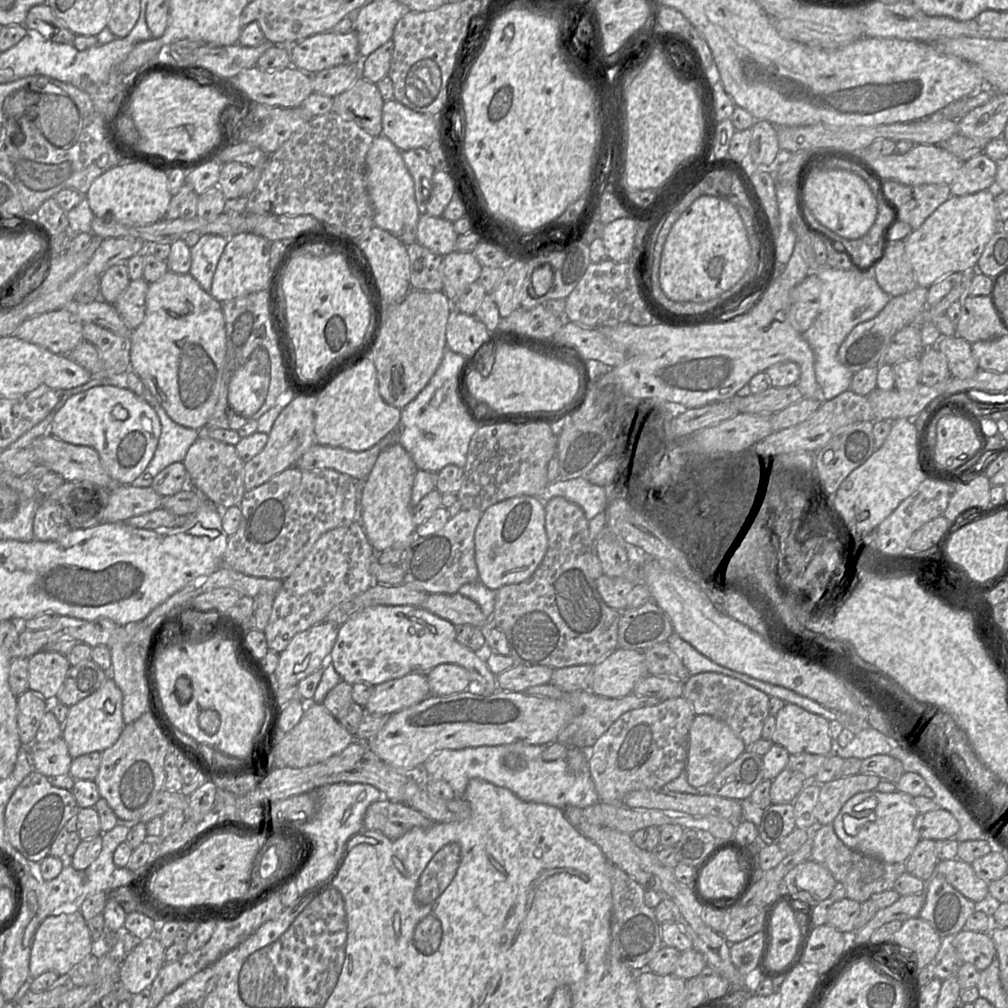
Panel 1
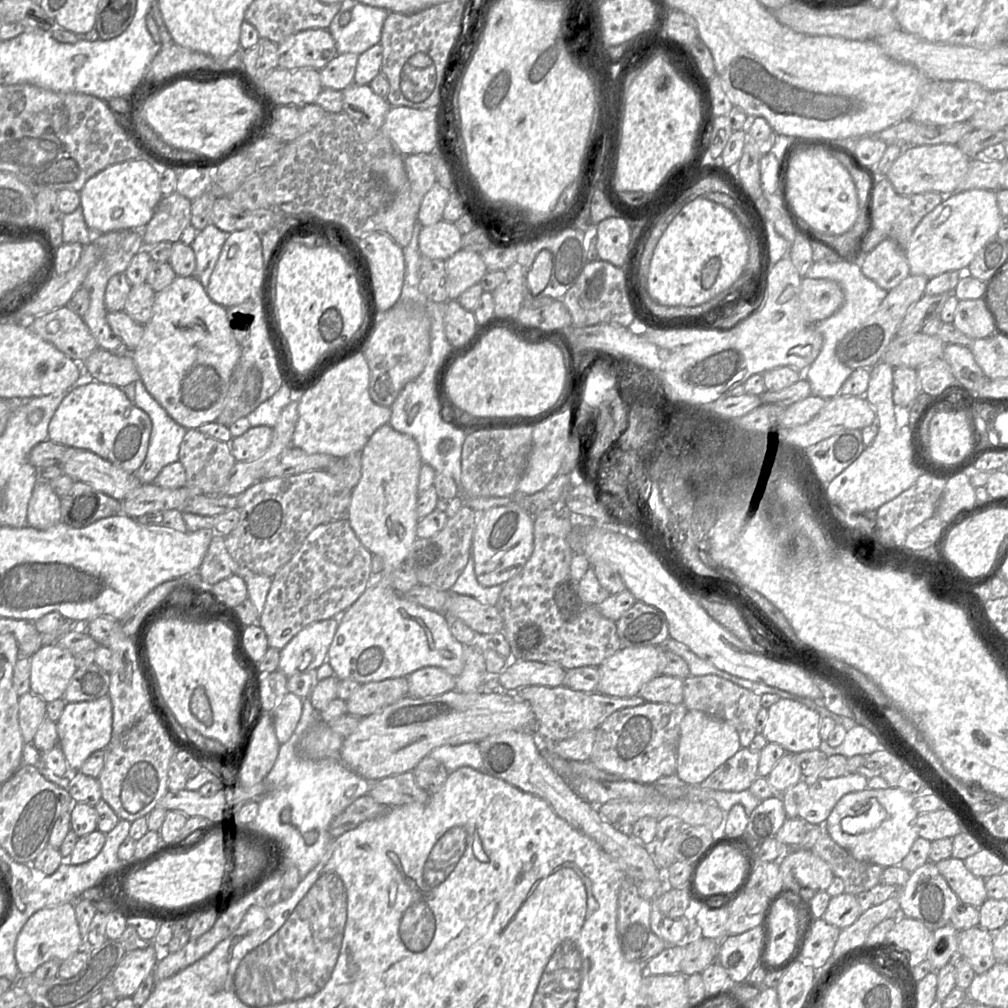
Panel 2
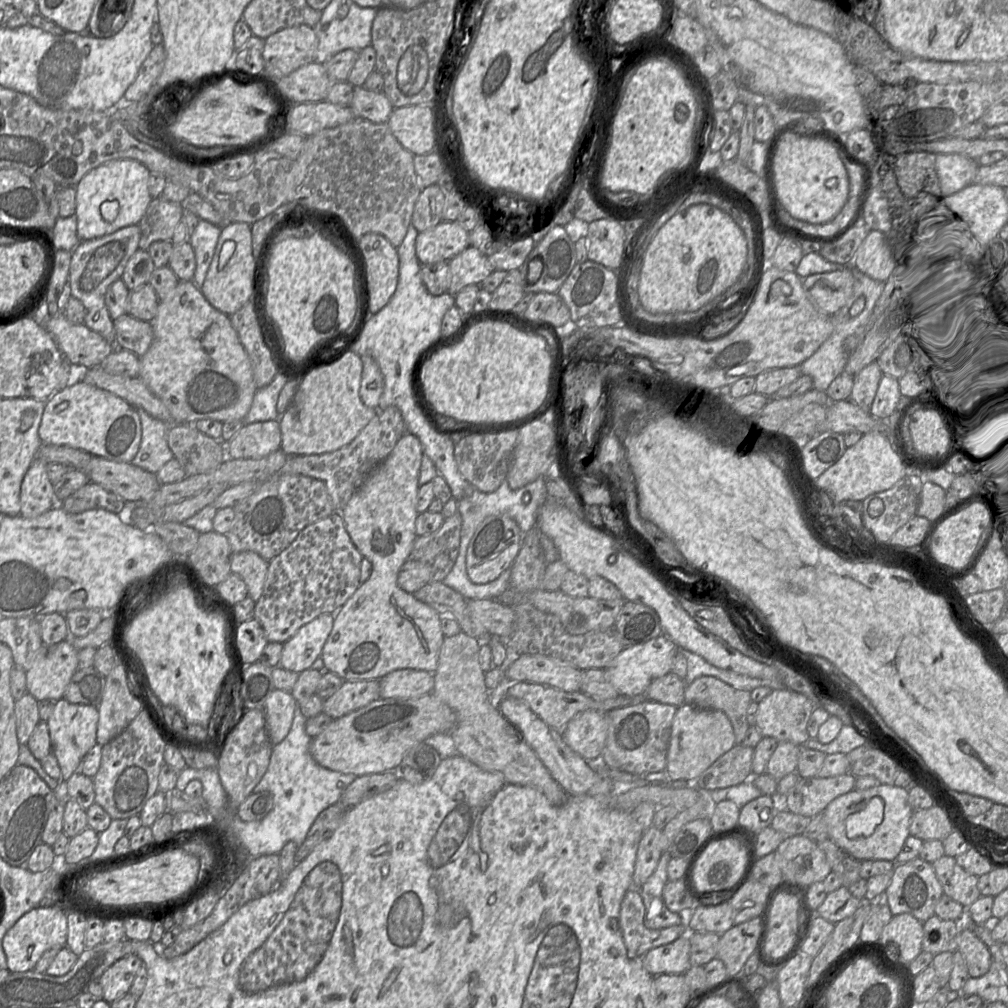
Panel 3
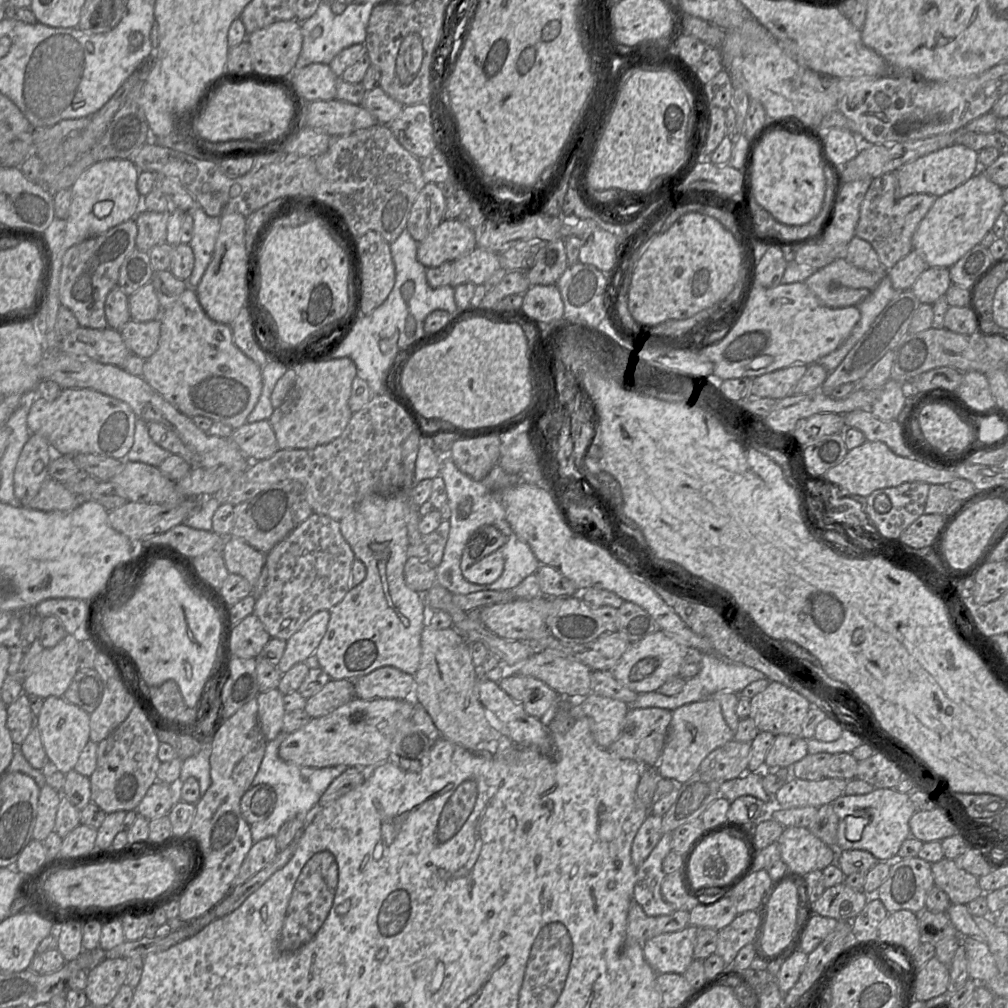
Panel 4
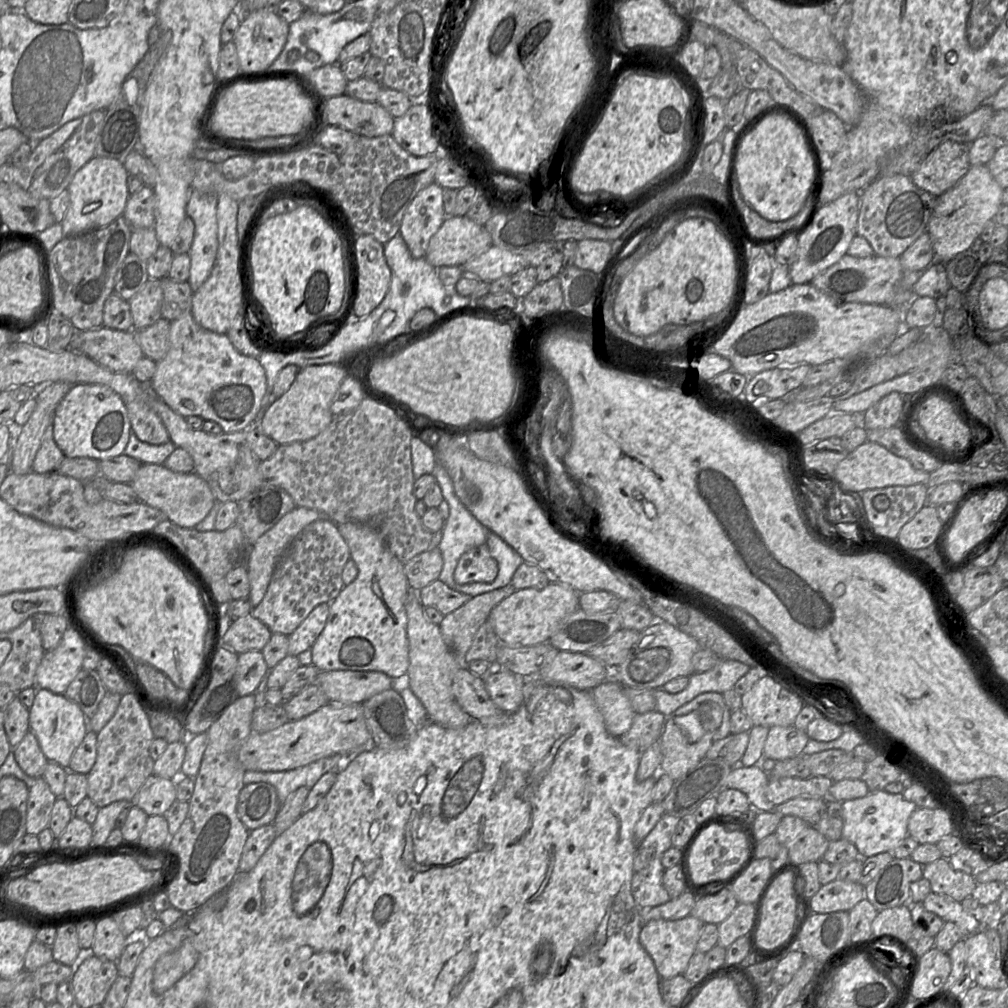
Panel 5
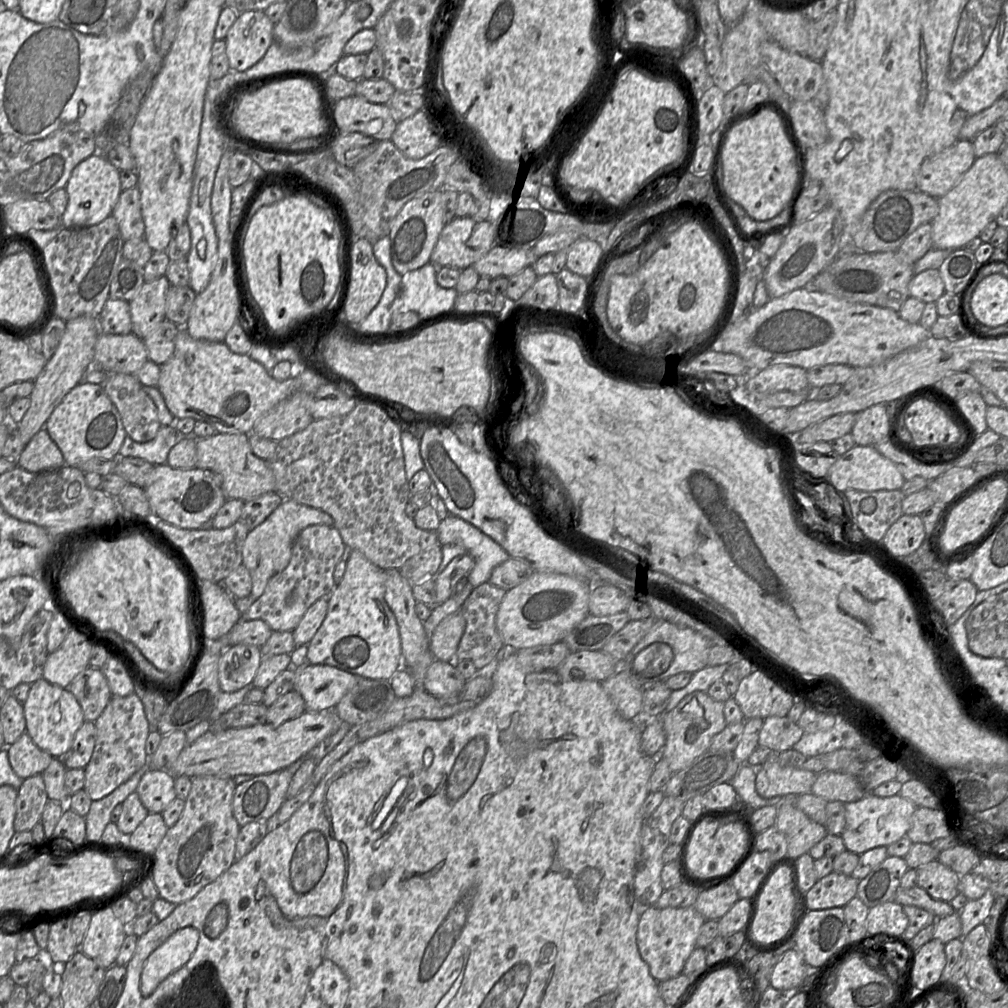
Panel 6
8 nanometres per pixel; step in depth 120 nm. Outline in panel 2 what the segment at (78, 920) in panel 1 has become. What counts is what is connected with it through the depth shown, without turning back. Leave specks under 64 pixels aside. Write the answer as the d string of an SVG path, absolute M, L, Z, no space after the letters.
M65 903L38 910L27 920L16 940L15 959L21 975L33 975L43 963L52 959L64 961L84 948L74 903Z

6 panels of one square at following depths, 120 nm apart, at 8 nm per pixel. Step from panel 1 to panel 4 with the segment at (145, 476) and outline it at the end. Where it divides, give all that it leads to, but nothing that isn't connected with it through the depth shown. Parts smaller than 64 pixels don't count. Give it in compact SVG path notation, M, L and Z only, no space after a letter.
M137 418L134 432L134 442L126 460L142 462L159 467L171 453L157 445L150 437L147 422Z

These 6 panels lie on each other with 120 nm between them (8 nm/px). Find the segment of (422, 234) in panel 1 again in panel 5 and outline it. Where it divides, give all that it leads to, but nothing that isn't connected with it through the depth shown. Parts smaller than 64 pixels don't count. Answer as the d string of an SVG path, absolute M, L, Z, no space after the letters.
M466 215L448 216L431 237L424 257L434 268L462 266L491 245L484 225L478 225Z

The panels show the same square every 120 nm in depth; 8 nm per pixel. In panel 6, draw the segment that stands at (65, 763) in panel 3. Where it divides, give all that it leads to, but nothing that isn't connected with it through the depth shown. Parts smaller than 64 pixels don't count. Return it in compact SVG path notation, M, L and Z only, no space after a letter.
M41 678L31 684L23 703L26 733L33 742L54 758L62 758L71 748L75 734L84 720L82 708L75 696L66 688Z

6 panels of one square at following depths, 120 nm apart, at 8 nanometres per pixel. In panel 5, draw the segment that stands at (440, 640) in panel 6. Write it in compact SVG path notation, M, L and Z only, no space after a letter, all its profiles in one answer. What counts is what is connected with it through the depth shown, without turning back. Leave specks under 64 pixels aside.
M510 584L472 597L464 605L444 615L439 624L442 637L455 656L462 661L473 638L488 619L492 609L516 589Z

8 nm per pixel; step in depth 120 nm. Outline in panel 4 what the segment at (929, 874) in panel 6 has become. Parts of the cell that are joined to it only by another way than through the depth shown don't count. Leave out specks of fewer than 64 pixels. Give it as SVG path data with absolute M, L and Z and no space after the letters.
M944 857L932 863L934 885L944 890L951 904L968 904L984 894L979 885L979 877L959 868L955 860Z

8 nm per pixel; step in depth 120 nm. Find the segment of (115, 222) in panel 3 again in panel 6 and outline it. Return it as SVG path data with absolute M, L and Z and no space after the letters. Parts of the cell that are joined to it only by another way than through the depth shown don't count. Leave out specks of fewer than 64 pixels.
M95 153L80 162L72 171L65 190L68 205L61 216L62 228L84 228L99 224L112 214L122 192L120 171L102 154Z

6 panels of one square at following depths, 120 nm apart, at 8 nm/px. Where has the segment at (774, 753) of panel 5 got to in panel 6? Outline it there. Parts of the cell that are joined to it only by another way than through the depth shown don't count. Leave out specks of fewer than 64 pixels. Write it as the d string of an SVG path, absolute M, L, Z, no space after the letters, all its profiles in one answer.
M787 716L767 717L759 734L758 746L768 748L772 752L783 752L792 749L803 734L803 729Z

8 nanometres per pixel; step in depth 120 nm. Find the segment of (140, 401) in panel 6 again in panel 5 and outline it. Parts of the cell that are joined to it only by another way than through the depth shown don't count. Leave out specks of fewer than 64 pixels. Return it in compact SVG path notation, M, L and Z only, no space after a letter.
M127 402L125 406L131 429L138 439L152 445L161 445L170 441L162 420L154 411L139 402Z

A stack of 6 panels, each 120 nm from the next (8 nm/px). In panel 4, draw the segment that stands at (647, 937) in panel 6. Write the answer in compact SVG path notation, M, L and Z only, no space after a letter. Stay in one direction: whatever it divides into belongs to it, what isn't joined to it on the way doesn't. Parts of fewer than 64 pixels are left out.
M688 925L676 932L655 936L643 943L643 955L657 974L683 975L694 960L698 929Z

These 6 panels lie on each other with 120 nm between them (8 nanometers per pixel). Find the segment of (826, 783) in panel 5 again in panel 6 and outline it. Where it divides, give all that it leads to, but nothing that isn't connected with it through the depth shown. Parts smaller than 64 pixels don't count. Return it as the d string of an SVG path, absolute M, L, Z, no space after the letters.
M778 753L756 768L755 788L763 798L811 792L817 773L782 765Z

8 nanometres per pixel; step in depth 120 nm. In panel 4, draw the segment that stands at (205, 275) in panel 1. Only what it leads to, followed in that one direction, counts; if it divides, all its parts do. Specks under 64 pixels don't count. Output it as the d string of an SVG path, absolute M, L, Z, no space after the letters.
M199 205L187 212L193 218L193 236L189 245L194 254L194 267L187 284L195 289L212 260L220 217L209 216Z

